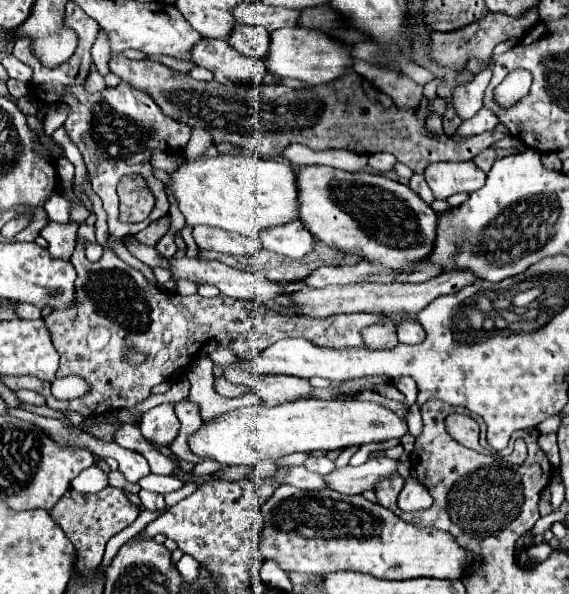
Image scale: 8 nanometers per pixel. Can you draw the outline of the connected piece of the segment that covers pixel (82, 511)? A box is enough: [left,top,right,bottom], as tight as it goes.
[49,486,139,578]

